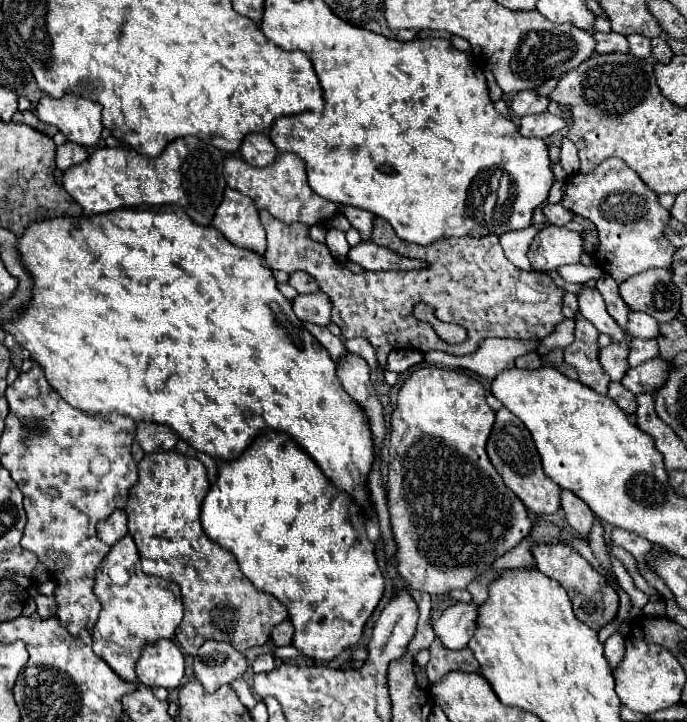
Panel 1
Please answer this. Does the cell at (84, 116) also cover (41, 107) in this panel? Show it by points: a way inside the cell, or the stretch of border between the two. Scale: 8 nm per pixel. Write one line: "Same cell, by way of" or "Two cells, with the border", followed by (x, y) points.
Same cell, by way of (59, 107)

